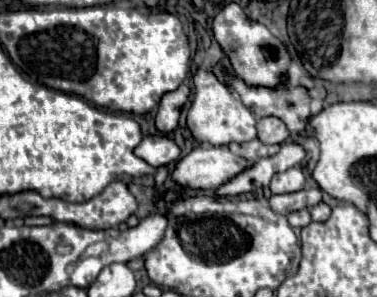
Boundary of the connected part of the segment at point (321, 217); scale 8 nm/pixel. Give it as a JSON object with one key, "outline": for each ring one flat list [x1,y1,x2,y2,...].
{"outline":[[319,202,319,204,315,204,315,208,311,208,311,218,315,222,325,222,329,218,329,214,331,214,331,208,325,202]]}

